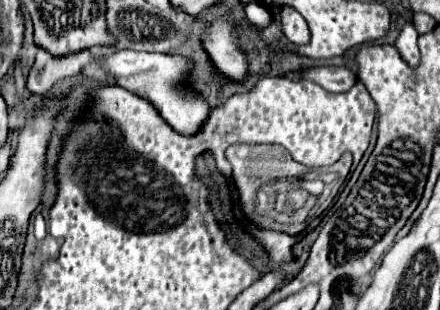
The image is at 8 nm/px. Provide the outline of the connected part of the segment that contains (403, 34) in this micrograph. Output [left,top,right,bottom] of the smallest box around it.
[396,21,420,67]

